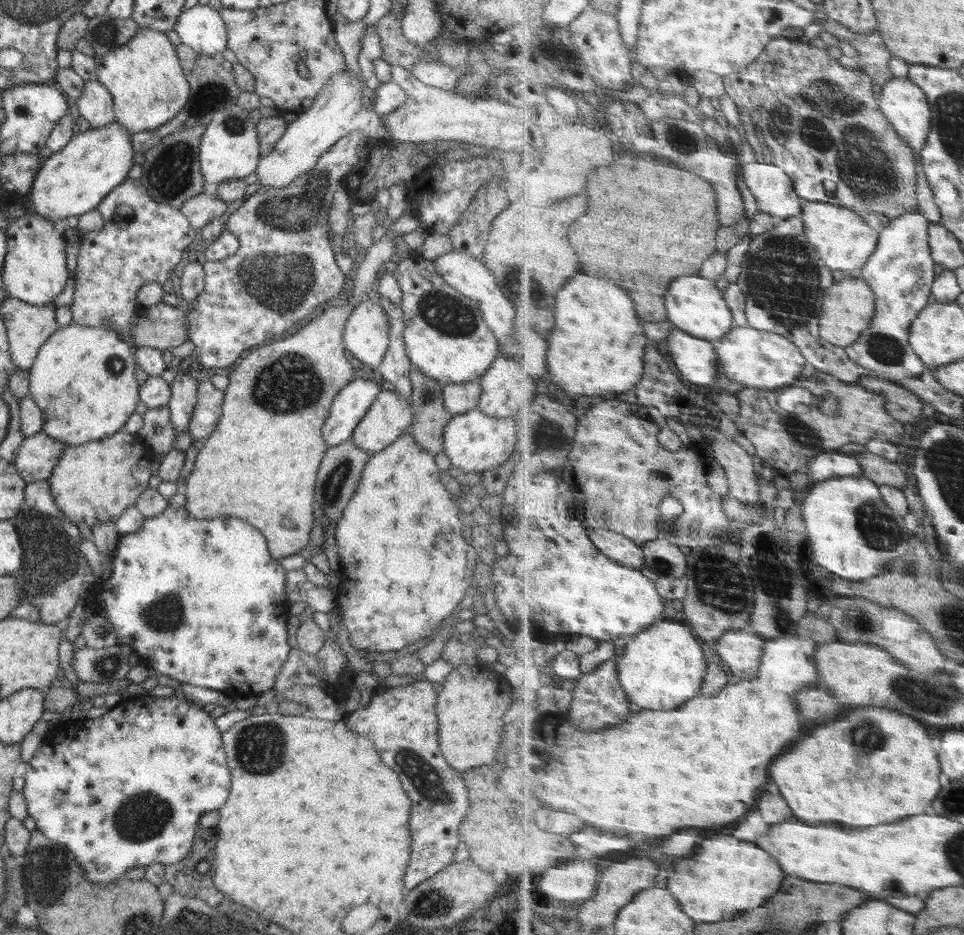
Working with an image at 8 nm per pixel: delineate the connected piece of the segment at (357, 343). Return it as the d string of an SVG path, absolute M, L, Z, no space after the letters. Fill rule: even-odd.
M361 295L343 328L342 340L349 355L376 368L389 345L385 310L379 303Z

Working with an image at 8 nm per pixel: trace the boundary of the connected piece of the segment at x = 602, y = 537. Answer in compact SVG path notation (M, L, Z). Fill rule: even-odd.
M590 528L590 538L610 558L635 569L644 567L645 549L630 537L604 528Z

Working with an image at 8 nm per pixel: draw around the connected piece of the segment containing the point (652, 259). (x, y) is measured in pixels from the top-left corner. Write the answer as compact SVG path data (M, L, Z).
M626 149L621 152L626 154L614 166L594 172L594 184L590 184L594 200L589 196L588 216L574 224L570 238L578 244L586 270L594 268L598 276L606 276L632 292L642 318L668 321L664 296L670 284L684 274L698 274L704 262L719 252L716 236L722 224L716 190L706 178L680 170L666 158L636 156L637 152L630 154Z

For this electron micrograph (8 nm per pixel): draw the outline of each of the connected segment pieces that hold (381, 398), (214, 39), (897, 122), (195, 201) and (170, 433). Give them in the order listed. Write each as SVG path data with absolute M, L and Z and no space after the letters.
M381 391L370 405L368 412L359 420L350 440L362 450L373 454L392 444L402 433L410 430L414 420L411 401L406 401L396 392Z
M196 4L182 11L173 28L181 43L198 54L212 56L227 48L227 28L220 13L210 5Z
M894 77L882 88L879 100L882 111L909 146L918 153L924 151L934 126L934 110L926 91L908 77Z
M202 193L182 203L181 211L195 230L199 231L215 218L226 215L229 205L216 193Z
M168 406L147 409L143 414L143 428L137 433L146 444L154 451L154 453L167 453L170 449L174 448L175 426L170 420L170 411Z

